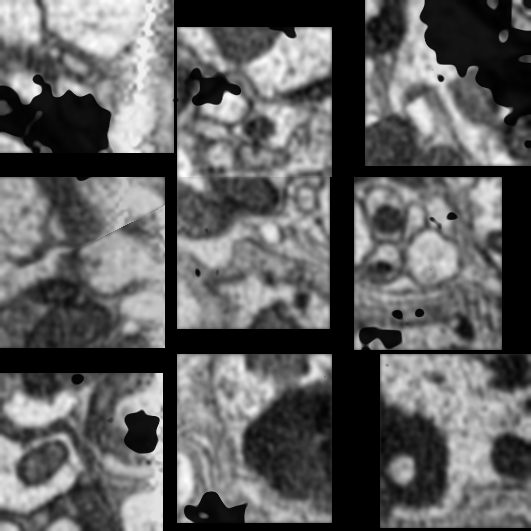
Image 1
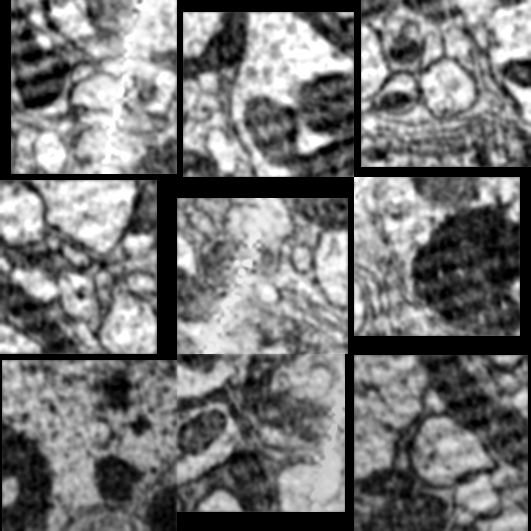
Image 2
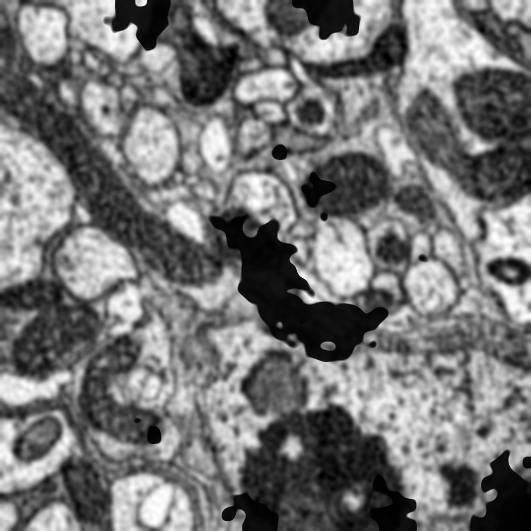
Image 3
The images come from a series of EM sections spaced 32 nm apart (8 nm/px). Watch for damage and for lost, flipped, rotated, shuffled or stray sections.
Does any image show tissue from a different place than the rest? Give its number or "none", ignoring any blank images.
none

